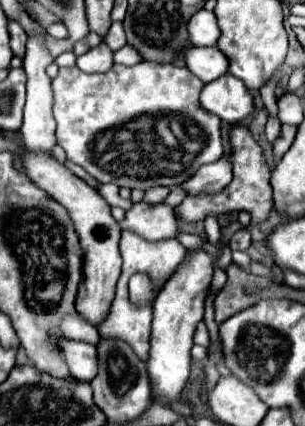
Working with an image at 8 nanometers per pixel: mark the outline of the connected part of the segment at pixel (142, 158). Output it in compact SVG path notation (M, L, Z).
M140 62L136 66L122 66L122 64L114 64L108 72L104 74L86 74L82 72L78 66L72 68L60 68L58 76L52 80L52 92L54 92L54 118L56 118L56 142L64 148L66 158L72 160L74 164L82 166L90 176L94 176L98 182L114 182L116 186L126 186L126 188L142 188L148 190L152 186L176 186L176 184L184 184L188 178L192 178L196 174L196 170L204 164L216 162L222 156L222 132L220 132L220 118L216 114L206 112L200 106L200 92L204 88L204 82L200 78L196 78L188 68L184 66L152 66L152 62Z

